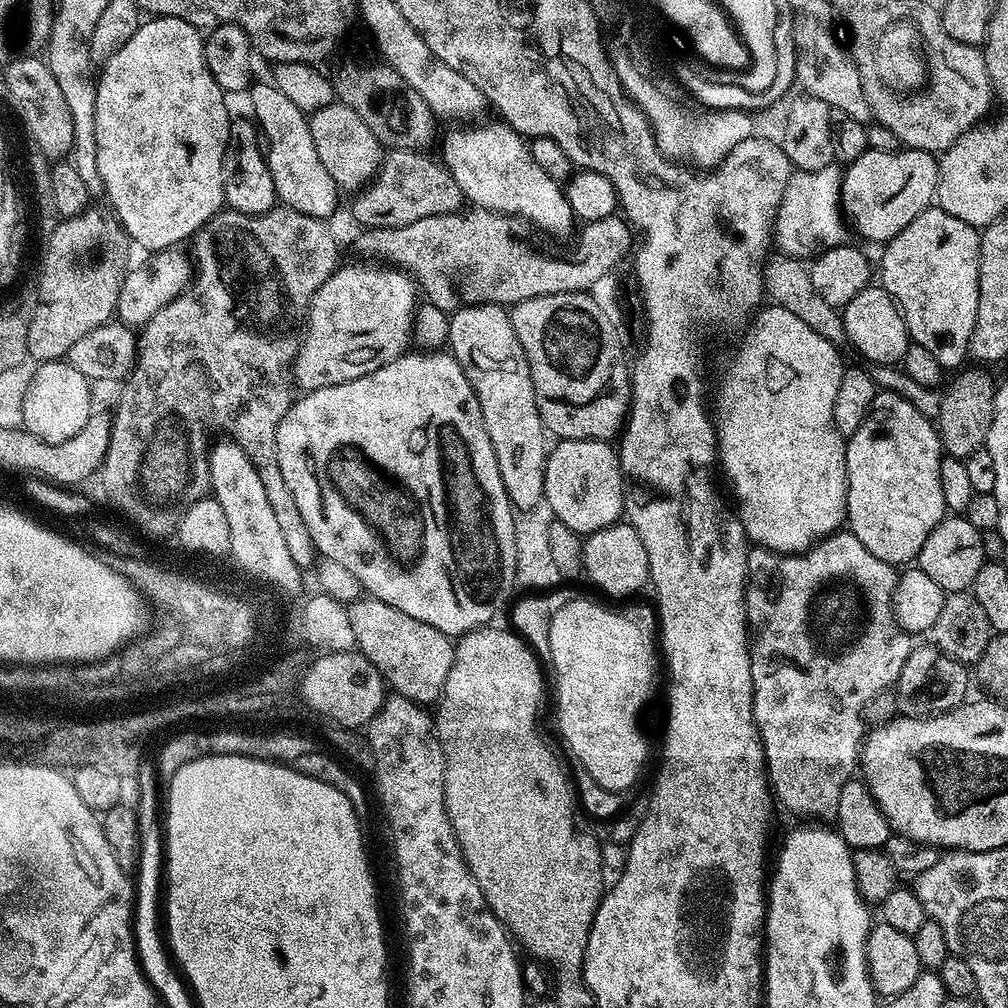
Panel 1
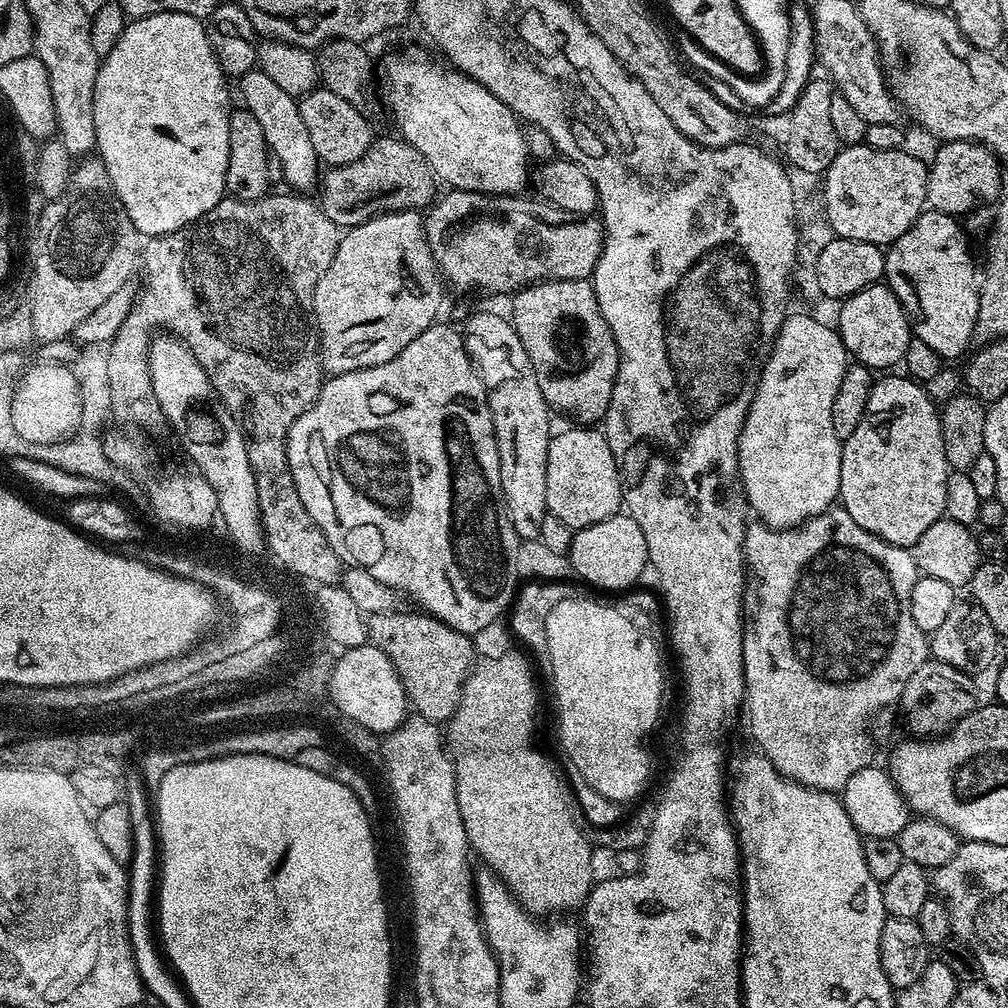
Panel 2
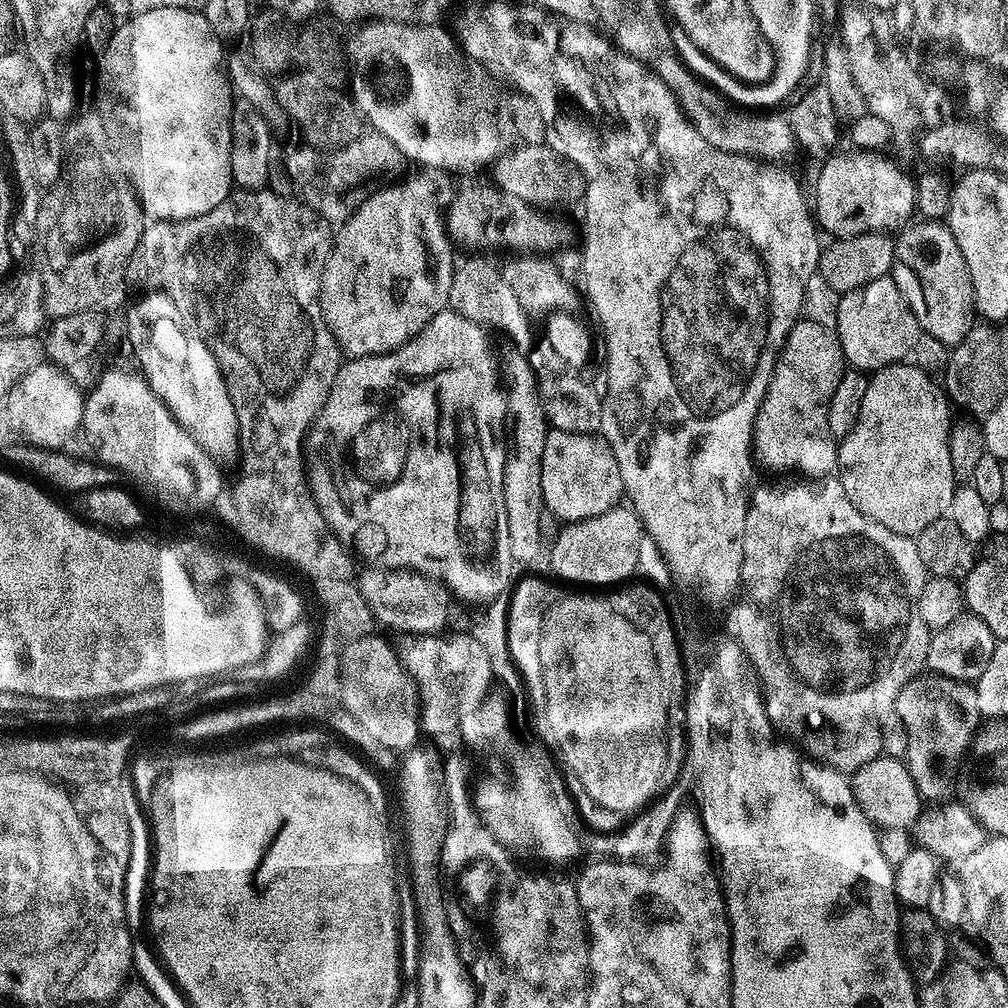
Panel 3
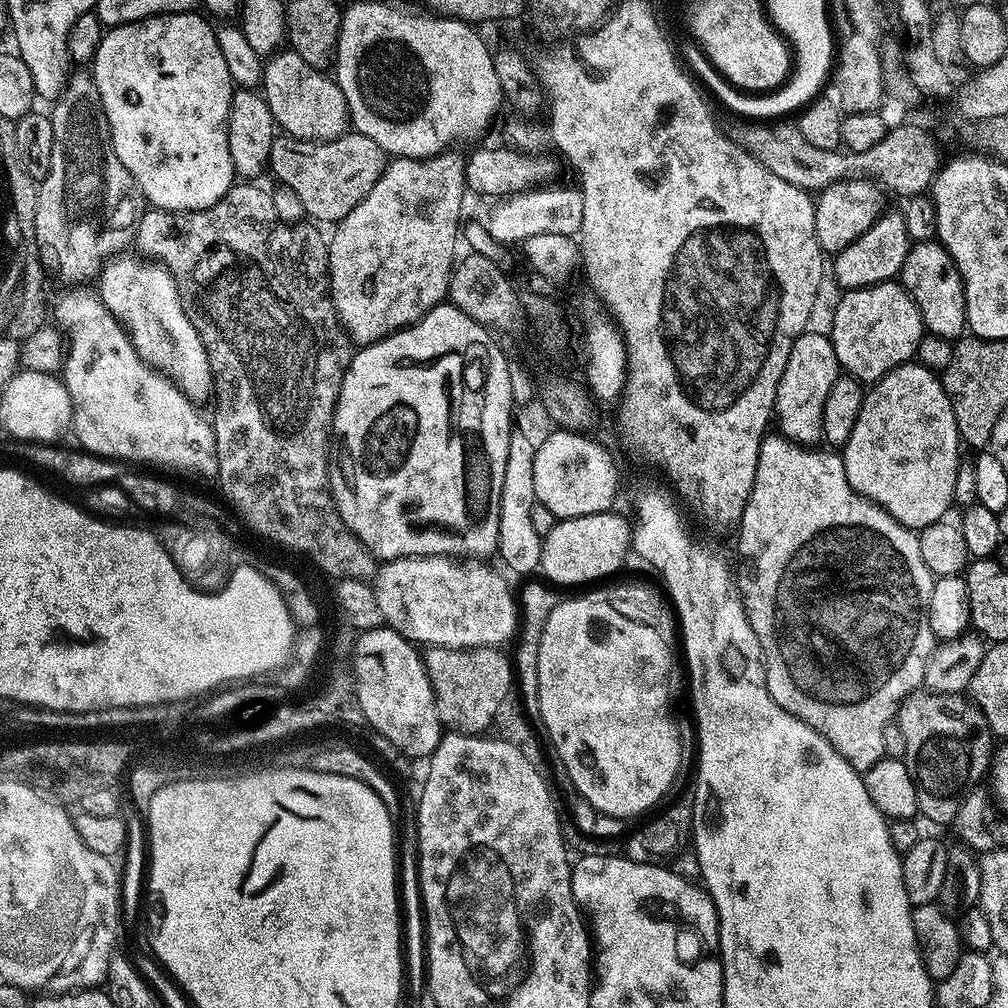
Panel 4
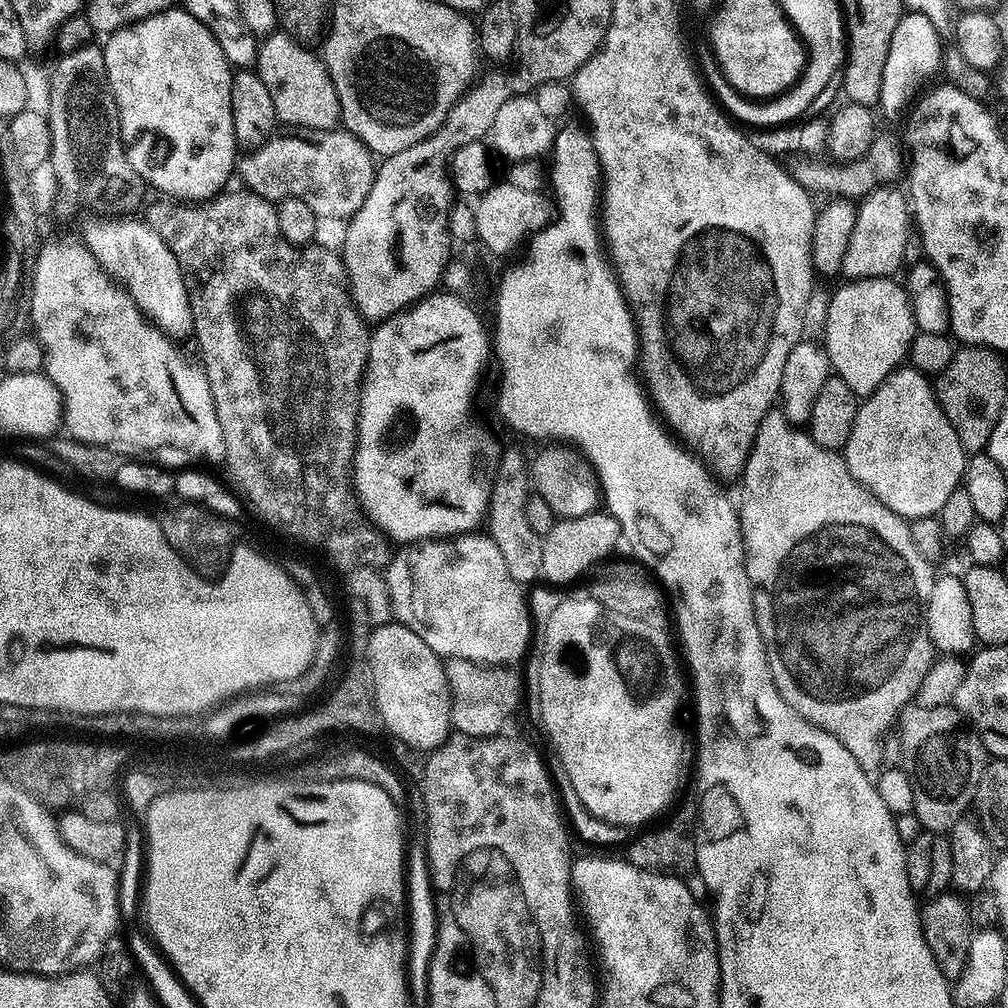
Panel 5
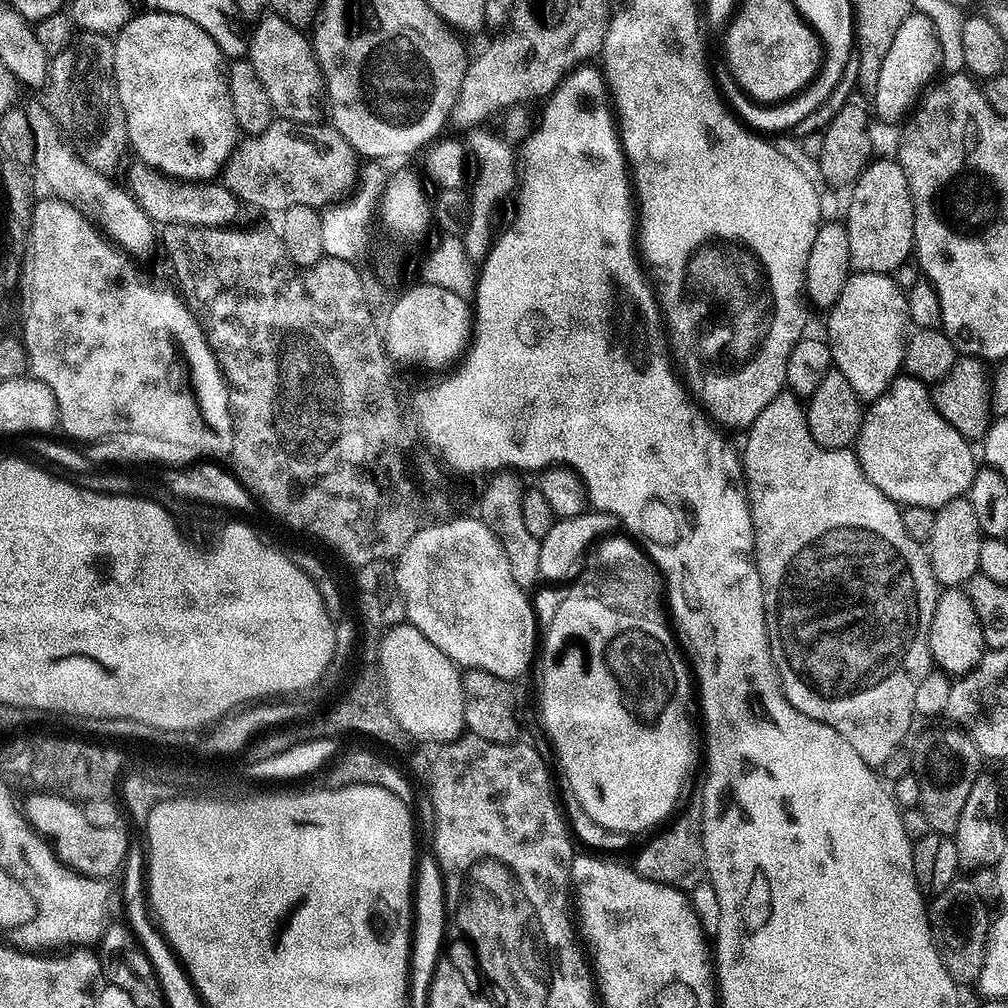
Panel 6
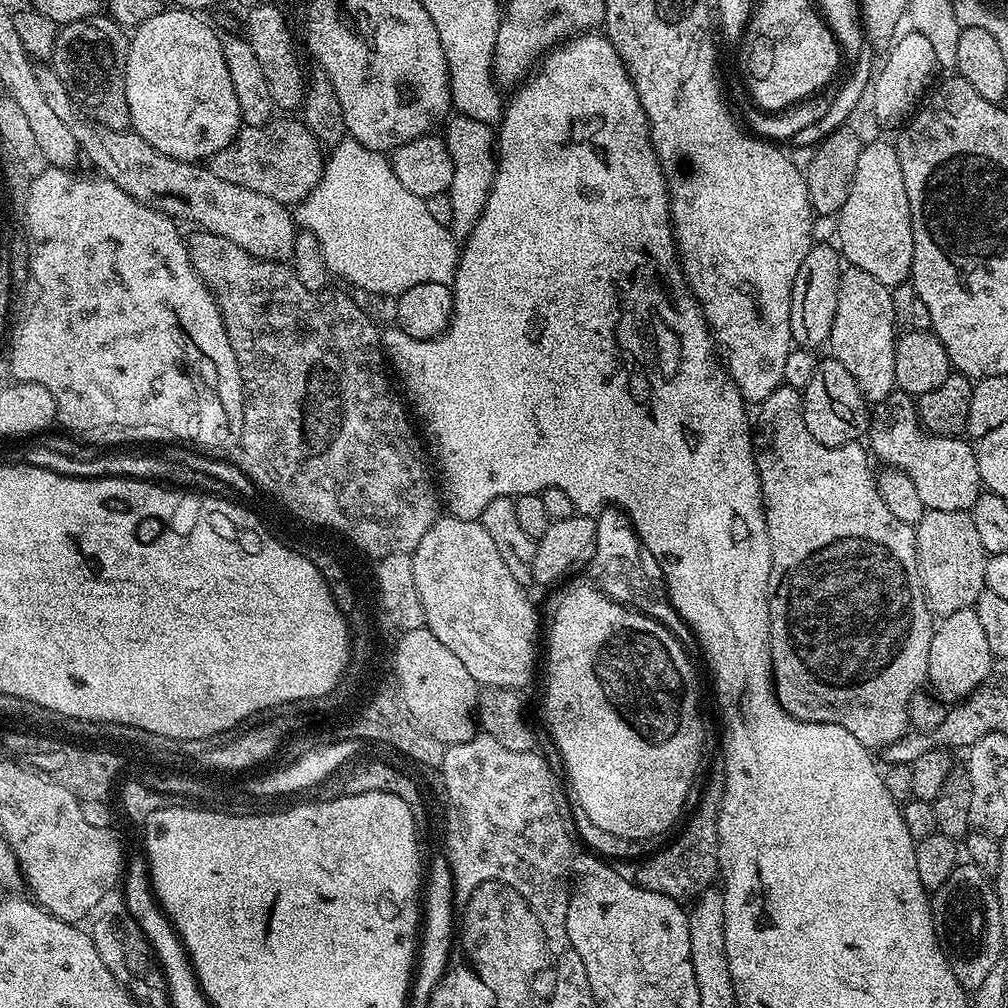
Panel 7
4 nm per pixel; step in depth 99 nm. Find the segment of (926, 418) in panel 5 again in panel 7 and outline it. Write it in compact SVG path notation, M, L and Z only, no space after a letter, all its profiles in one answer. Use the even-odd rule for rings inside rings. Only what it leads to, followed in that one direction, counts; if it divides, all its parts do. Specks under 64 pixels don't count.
M893 390L885 400L875 405L870 416L866 440L875 459L877 456L882 463L889 464L887 466L889 469L904 473L910 478L910 482L914 482L925 509L968 512L981 494L982 485L978 474L975 447L960 436L934 436L931 432L925 432L924 425L920 423L920 416L916 413L916 400L907 396L905 392Z

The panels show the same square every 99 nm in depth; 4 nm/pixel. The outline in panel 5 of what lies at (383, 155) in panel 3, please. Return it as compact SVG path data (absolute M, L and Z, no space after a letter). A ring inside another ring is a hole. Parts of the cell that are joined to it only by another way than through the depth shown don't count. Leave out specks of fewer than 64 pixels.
M340 126L330 130L297 128L285 133L270 136L263 146L247 151L239 159L236 172L245 189L270 204L298 198L318 218L351 218L370 194L377 169L374 153L354 133Z

